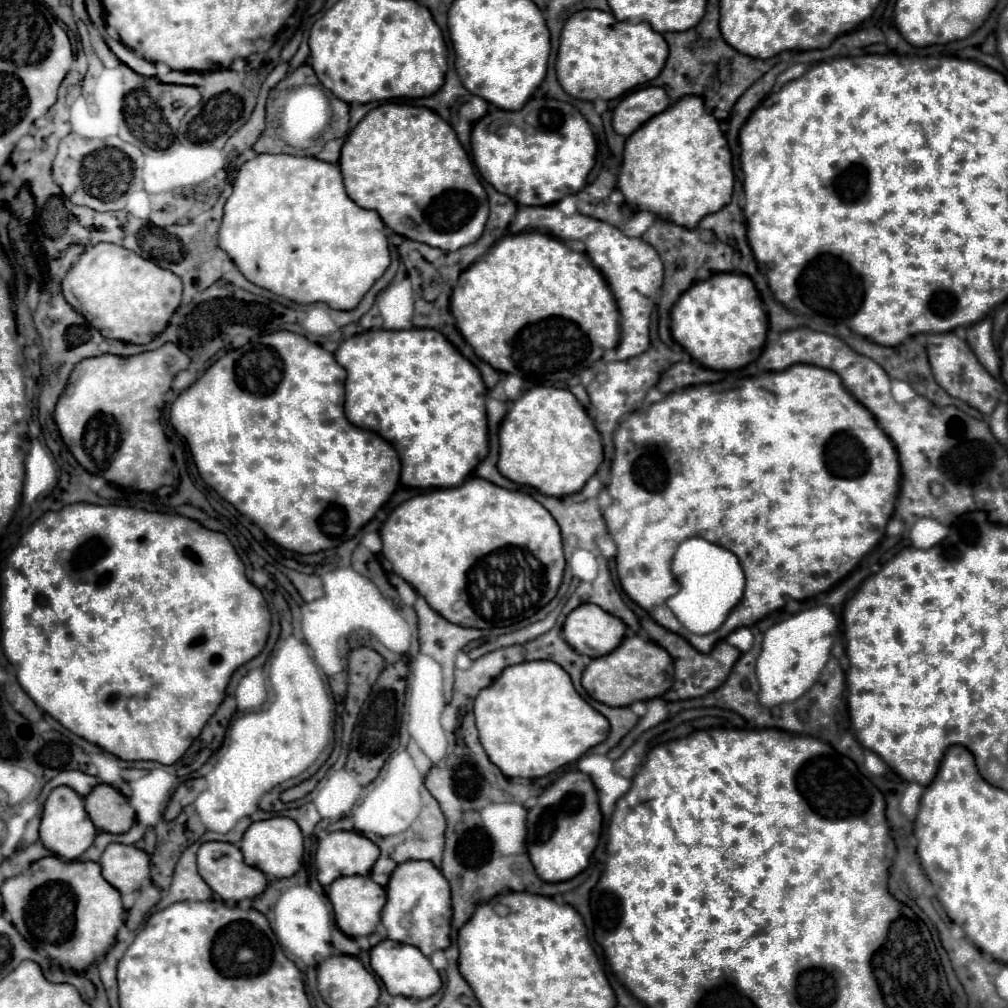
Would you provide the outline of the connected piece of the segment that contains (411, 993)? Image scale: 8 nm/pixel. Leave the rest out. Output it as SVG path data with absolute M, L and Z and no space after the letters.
M381 940L377 946L371 948L371 968L381 978L389 994L399 994L407 998L429 998L441 988L441 978L437 970L431 966L429 958L423 956L421 950L415 946Z

